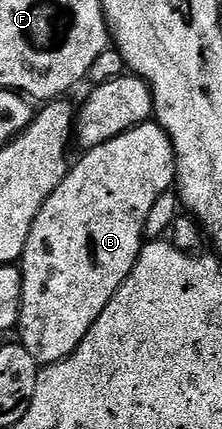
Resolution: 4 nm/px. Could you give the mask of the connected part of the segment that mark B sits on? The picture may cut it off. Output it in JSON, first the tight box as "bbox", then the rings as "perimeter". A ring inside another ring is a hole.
{"bbox":[16,120,176,367],"perimeter":[[[153,120],[132,127],[132,131],[126,131],[124,135],[116,135],[116,139],[112,139],[95,149],[85,150],[81,155],[83,157],[79,161],[75,160],[71,164],[70,172],[66,174],[66,181],[60,183],[60,187],[56,187],[56,191],[52,191],[52,195],[36,215],[36,219],[32,223],[32,231],[28,235],[28,243],[24,247],[24,255],[20,262],[24,295],[20,303],[20,319],[18,320],[16,336],[18,336],[17,340],[28,351],[28,355],[32,355],[32,359],[36,359],[39,366],[42,367],[62,361],[66,357],[71,357],[76,351],[76,347],[80,347],[80,343],[88,335],[88,331],[92,331],[92,323],[96,323],[96,319],[100,319],[100,315],[104,311],[104,307],[108,307],[112,295],[116,295],[116,291],[120,291],[124,279],[128,279],[131,271],[138,266],[138,256],[142,254],[144,238],[147,236],[147,234],[145,235],[146,220],[149,219],[150,212],[157,207],[158,200],[169,189],[171,192],[172,186],[176,181],[174,148],[170,142],[170,137],[163,131],[161,125]]]}

